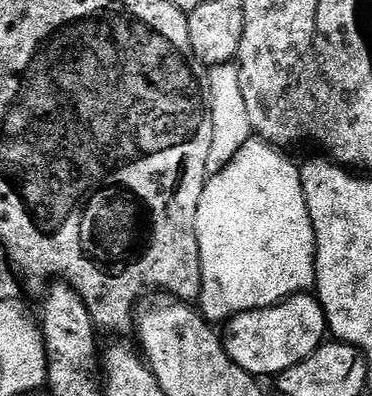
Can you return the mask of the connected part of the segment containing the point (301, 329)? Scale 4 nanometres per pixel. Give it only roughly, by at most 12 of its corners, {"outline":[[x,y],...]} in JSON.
{"outline":[[314,293],[228,318],[223,351],[277,376],[328,337]]}

